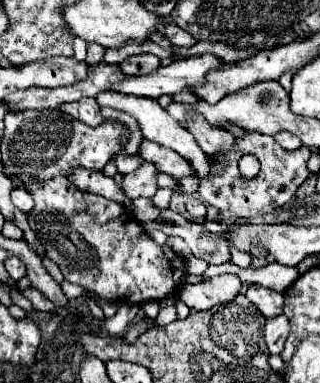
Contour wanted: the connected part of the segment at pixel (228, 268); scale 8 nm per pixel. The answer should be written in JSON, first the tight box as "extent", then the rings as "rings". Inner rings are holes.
{"extent":[204,262,300,292],"rings":[[[232,262],[228,264],[220,264],[220,266],[208,266],[208,270],[204,272],[204,278],[212,278],[212,276],[218,276],[218,274],[234,274],[238,276],[242,282],[248,282],[248,284],[262,284],[262,286],[268,286],[276,292],[284,292],[286,288],[290,288],[290,284],[300,276],[298,268],[290,268],[290,266],[280,266],[276,262],[272,264],[266,264],[262,268],[240,268]]]}

